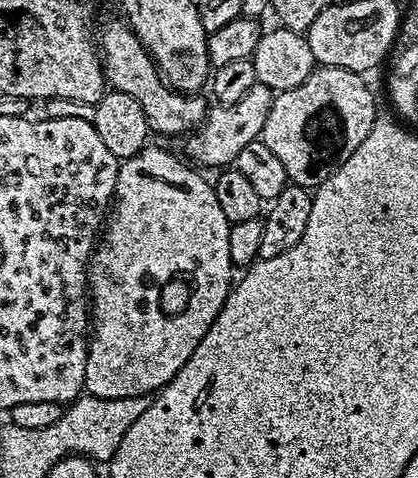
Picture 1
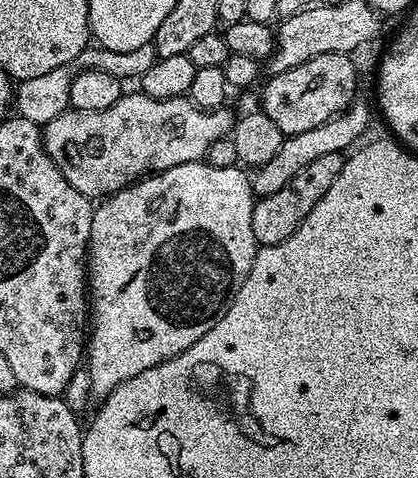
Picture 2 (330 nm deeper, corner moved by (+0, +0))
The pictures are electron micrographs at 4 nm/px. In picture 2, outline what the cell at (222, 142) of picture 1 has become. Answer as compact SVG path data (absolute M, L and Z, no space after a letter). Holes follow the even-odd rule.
M139 90L129 94L121 94L114 106L106 106L106 110L78 110L69 107L54 122L43 125L44 148L48 156L62 170L66 182L74 186L83 196L89 198L107 198L143 180L145 176L155 176L174 166L195 164L204 160L206 150L214 142L229 135L234 123L234 116L227 112L227 107L197 108L188 96L178 98L150 98Z

